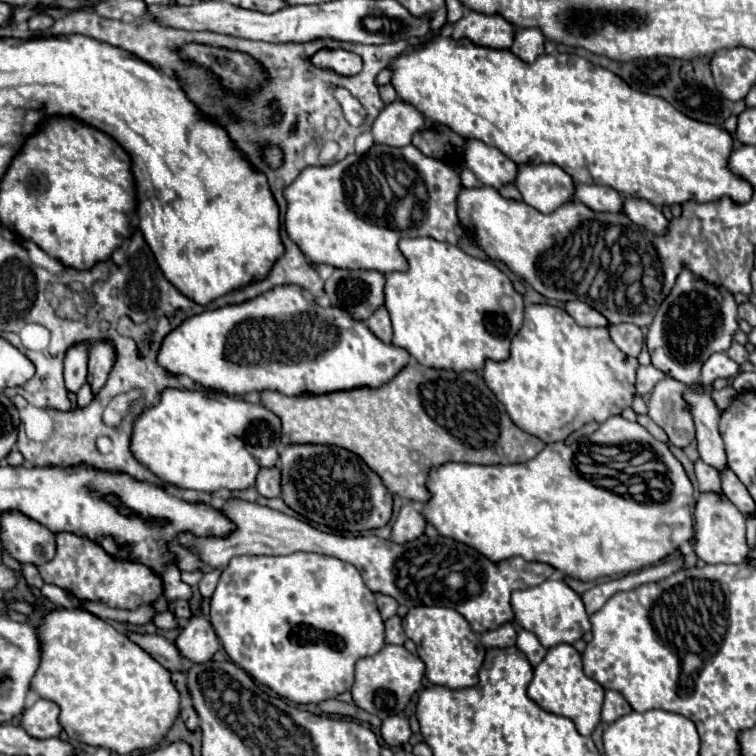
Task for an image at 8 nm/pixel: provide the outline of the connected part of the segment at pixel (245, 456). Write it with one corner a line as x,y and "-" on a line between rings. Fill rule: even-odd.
164,390
156,406
146,410
134,420
134,434
130,450
134,456
150,468
160,480
174,484
178,488
218,492
218,490
246,490
256,484
256,472
260,468
274,468
280,450
282,424
274,412
268,412
262,404
250,404
242,398
230,398
228,394
214,390

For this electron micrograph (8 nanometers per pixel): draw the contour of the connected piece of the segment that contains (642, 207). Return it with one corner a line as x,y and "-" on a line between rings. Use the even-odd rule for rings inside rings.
626,198
624,212
634,224
640,224
642,228
648,228
650,232
656,232
656,236
664,236
664,228
668,228
668,220
664,218
662,210
654,204
638,198

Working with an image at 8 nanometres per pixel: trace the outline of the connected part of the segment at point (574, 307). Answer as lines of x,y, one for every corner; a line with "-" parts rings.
578,300
566,302
566,304
564,304
564,310
566,310
566,312
576,320
576,324
580,324
580,326
606,326
606,324
608,324
608,320
606,320
600,312
596,312
594,308
590,308
588,304
578,302

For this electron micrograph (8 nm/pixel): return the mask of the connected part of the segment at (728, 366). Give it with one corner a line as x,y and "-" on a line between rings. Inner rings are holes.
720,352
720,354
712,354
704,362
702,372
700,372
700,380
710,386
716,378
732,380
736,374
738,374
738,364
734,360
730,360
724,352

